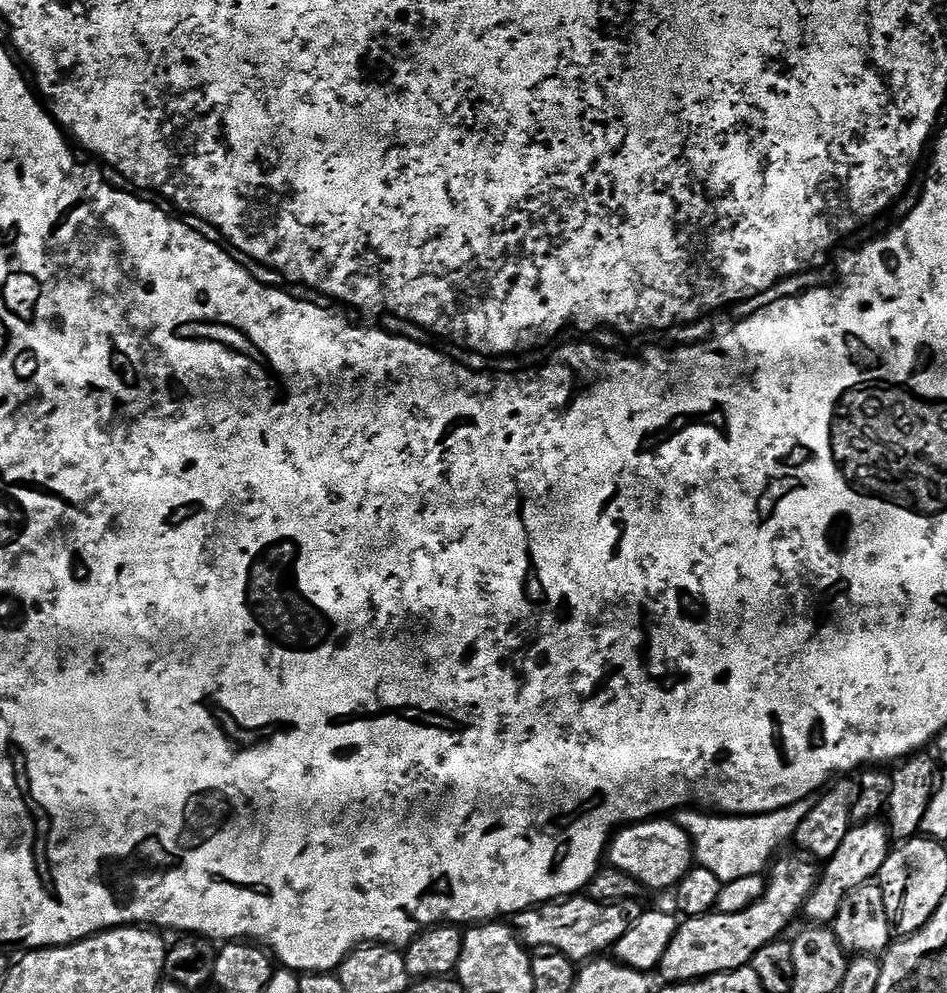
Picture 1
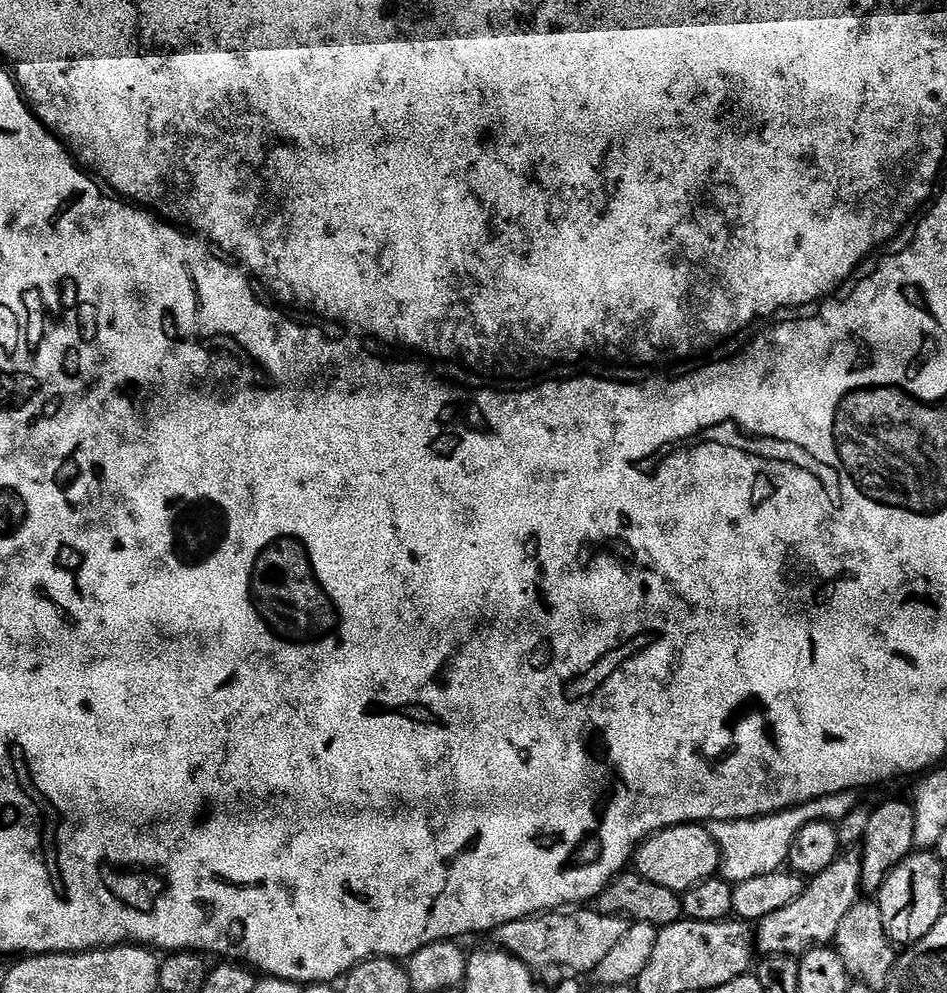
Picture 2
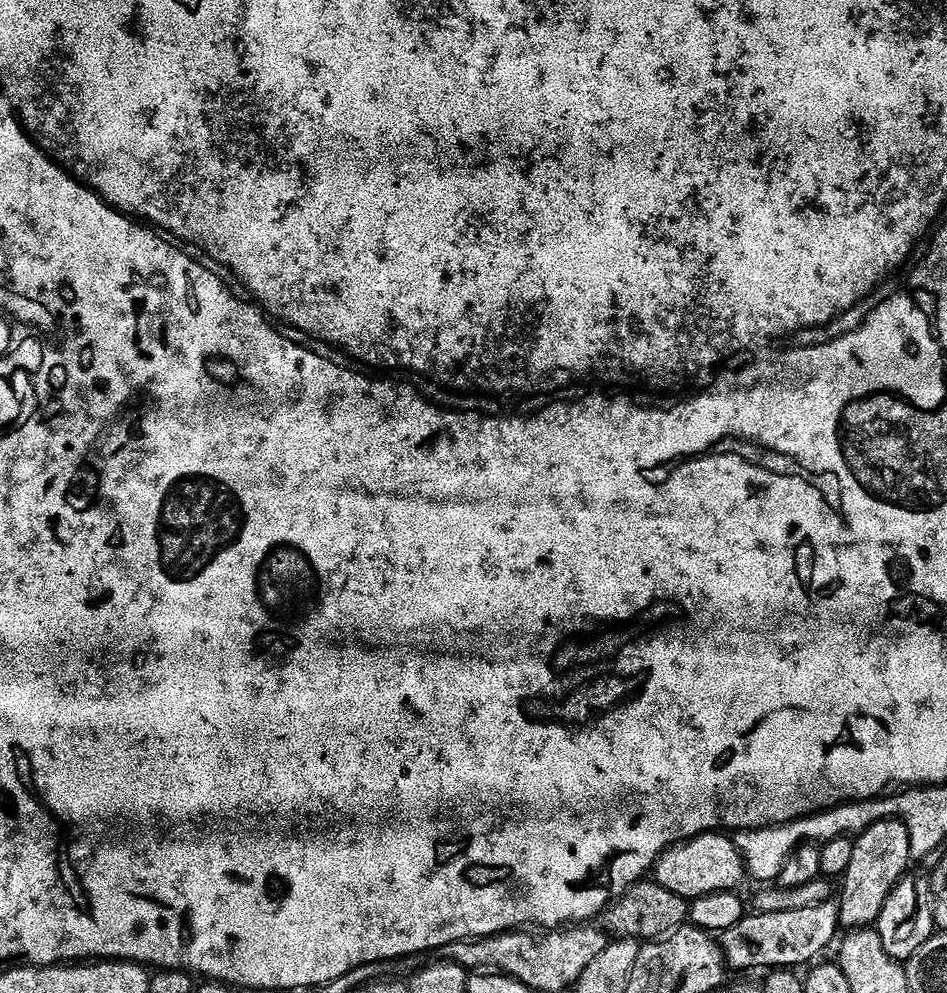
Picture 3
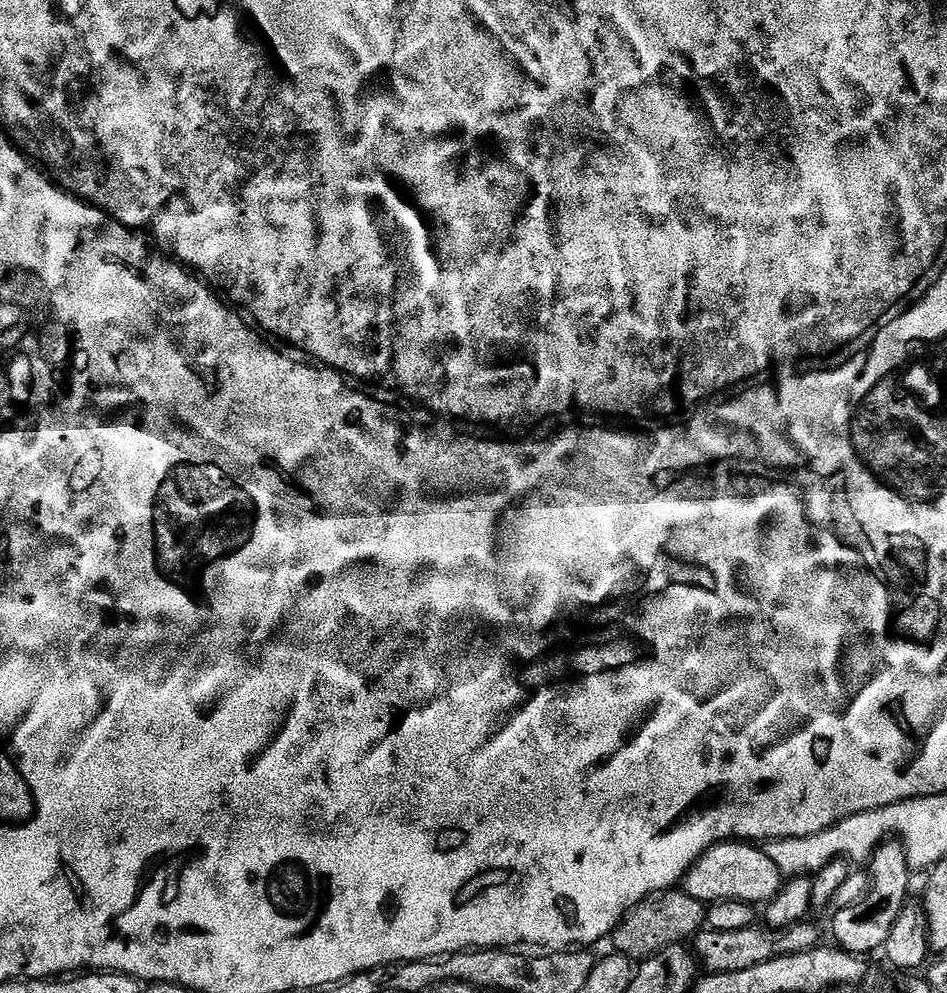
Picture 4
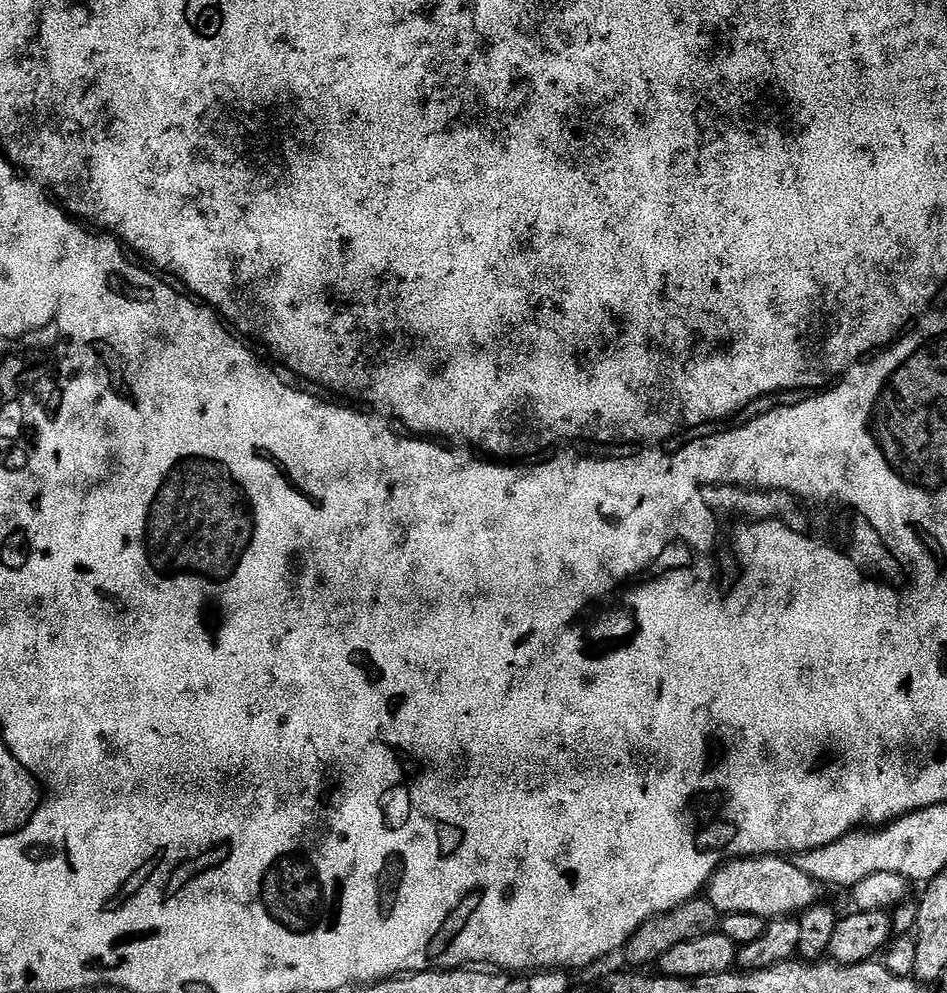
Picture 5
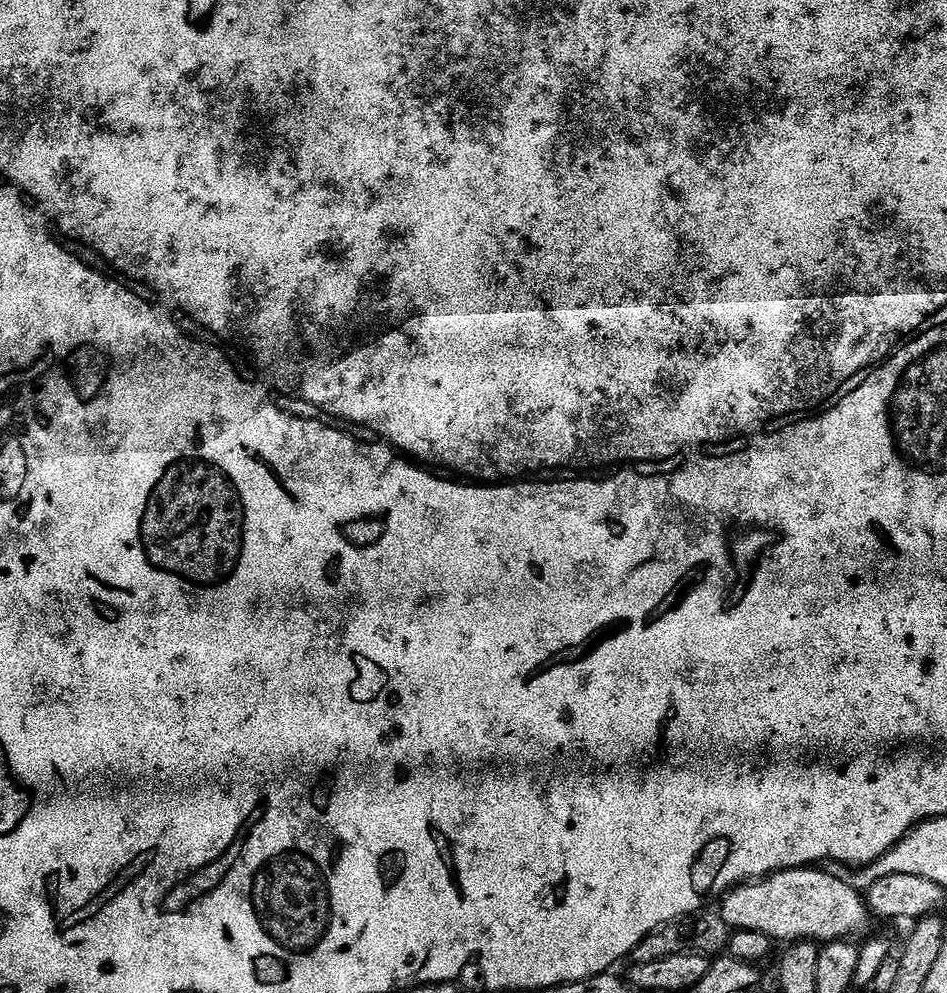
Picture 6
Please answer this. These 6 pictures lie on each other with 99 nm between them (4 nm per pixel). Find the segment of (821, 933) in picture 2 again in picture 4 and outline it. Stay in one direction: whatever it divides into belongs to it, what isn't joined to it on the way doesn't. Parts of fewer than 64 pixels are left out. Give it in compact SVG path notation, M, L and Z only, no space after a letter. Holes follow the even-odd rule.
M808 923L792 924L788 928L779 930L765 930L760 926L742 930L701 930L694 937L694 945L696 944L694 955L697 961L710 972L746 970L750 966L770 962L770 958L798 954L817 947L821 943L820 932L814 925Z

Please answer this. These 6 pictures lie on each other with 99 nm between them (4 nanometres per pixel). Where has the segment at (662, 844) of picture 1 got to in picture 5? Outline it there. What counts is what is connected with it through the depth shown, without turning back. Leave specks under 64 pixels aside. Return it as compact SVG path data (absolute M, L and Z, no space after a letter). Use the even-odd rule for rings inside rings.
M750 856L722 864L706 885L706 899L721 914L752 914L765 922L796 916L817 903L818 885L791 859Z

